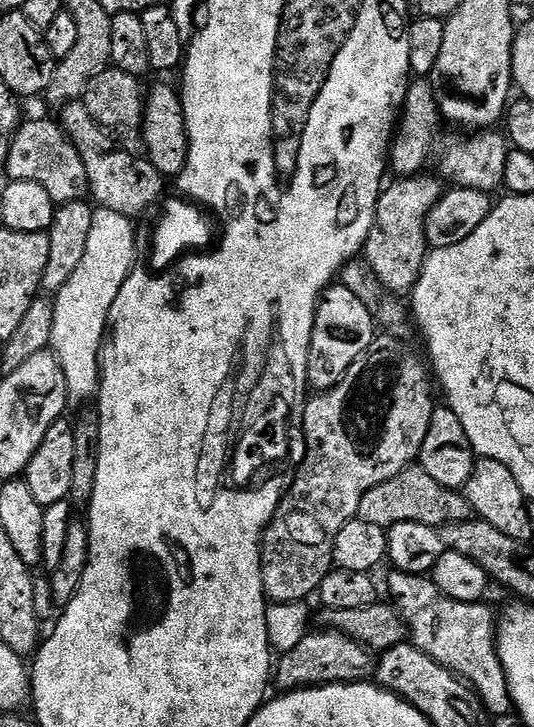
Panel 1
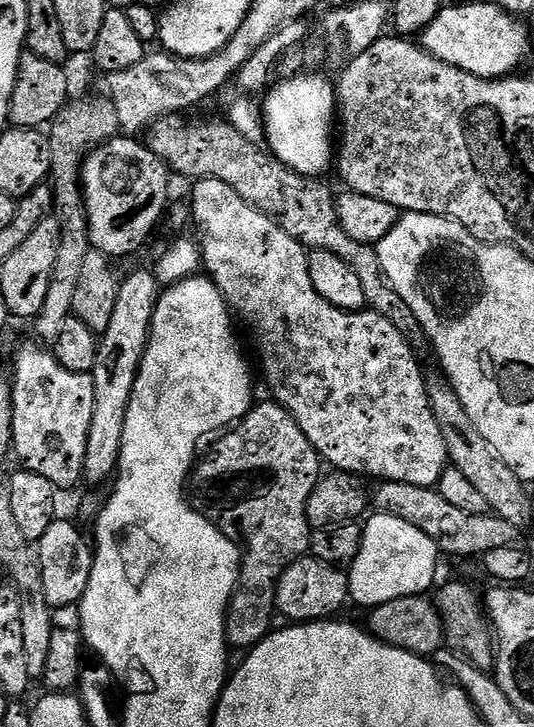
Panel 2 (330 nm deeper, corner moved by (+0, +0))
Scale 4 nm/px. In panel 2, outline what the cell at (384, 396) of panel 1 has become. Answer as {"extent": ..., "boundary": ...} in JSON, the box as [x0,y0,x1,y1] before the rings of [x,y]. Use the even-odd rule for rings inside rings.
{"extent":[194,398,322,650],"boundary":[[[271,398],[265,400],[265,404],[257,403],[243,420],[239,421],[231,430],[225,431],[223,435],[219,437],[221,440],[213,446],[212,453],[210,453],[205,460],[203,457],[194,468],[194,484],[196,480],[197,490],[204,492],[205,498],[208,499],[209,510],[207,509],[207,511],[211,513],[213,517],[215,517],[214,515],[224,516],[221,520],[218,520],[219,527],[222,529],[224,535],[229,538],[235,537],[237,535],[235,533],[236,527],[238,527],[239,524],[240,532],[244,535],[244,544],[242,540],[242,587],[232,596],[232,603],[228,606],[228,615],[226,617],[228,643],[233,649],[244,648],[243,650],[251,650],[255,648],[256,645],[268,635],[270,629],[273,627],[272,616],[274,617],[274,605],[276,603],[276,582],[279,580],[280,575],[288,569],[290,564],[299,560],[301,556],[309,551],[308,535],[310,535],[310,529],[308,527],[308,499],[314,490],[314,486],[322,479],[322,471],[320,472],[320,468],[322,469],[322,461],[320,455],[314,450],[314,446],[308,441],[306,434],[302,434],[298,422],[283,406],[276,403],[275,400]]]}

